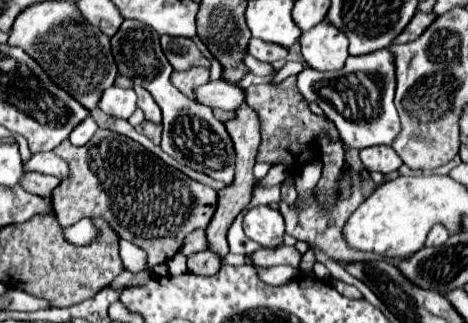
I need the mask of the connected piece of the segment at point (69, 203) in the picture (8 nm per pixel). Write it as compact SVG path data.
M99 128L99 132L95 132L95 136L85 146L77 148L69 140L65 140L53 152L61 156L71 168L71 180L63 180L63 184L53 190L51 204L59 224L67 228L85 216L103 216L123 240L129 240L135 246L143 246L143 250L147 252L147 266L165 264L169 258L173 258L175 252L179 252L179 248L183 246L185 236L197 228L207 228L213 216L215 190L211 186L191 180L181 170L165 164L127 136L119 136L117 132Z

